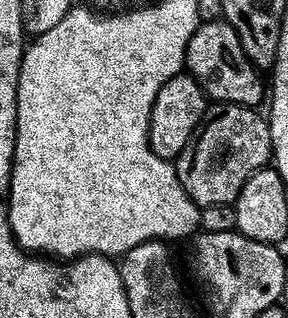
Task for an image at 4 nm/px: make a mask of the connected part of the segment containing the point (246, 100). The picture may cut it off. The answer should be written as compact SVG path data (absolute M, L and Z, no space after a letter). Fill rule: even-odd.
M223 18L205 20L194 30L193 37L186 46L184 67L187 75L194 77L198 86L202 86L205 96L209 98L215 98L225 104L245 106L260 106L263 100L265 103L265 81L264 84L260 81L261 73L250 62L250 58L246 58L246 50L242 50L242 42L238 42L234 26L230 26Z

